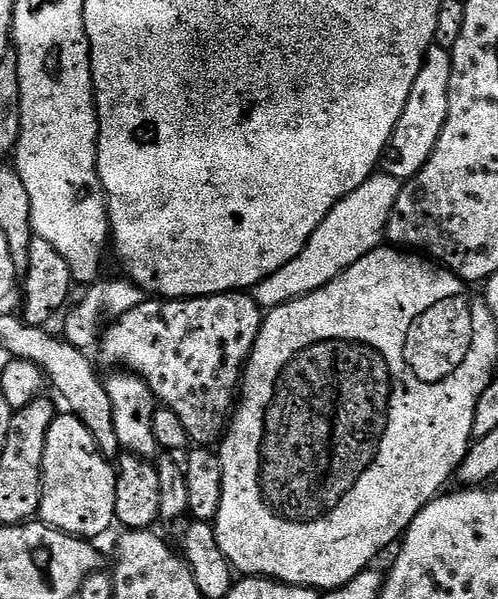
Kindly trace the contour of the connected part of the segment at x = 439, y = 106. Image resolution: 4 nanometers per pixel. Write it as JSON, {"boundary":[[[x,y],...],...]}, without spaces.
{"boundary":[[[435,46],[429,48],[424,55],[424,64],[418,70],[418,78],[414,78],[410,98],[406,98],[406,110],[402,110],[402,118],[398,118],[398,126],[392,135],[392,142],[384,153],[383,175],[406,182],[414,178],[418,170],[426,166],[426,162],[430,162],[430,154],[434,154],[434,146],[438,146],[442,126],[446,126],[446,114],[450,106],[451,73],[451,51]]]}

